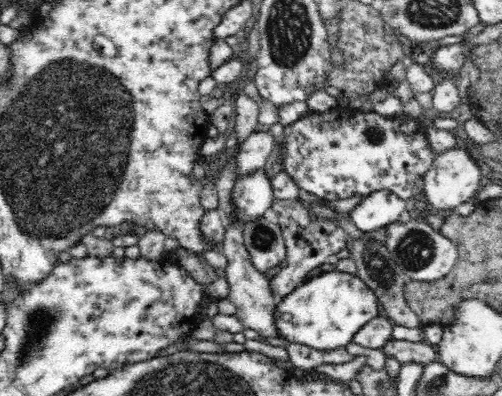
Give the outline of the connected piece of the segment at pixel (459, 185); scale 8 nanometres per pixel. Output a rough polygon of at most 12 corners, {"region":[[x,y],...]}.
{"region":[[464,149],[435,156],[422,193],[437,212],[479,192],[479,165]]}

